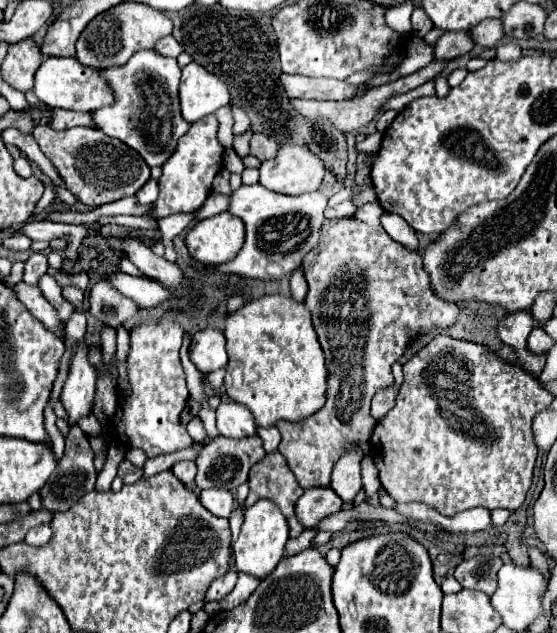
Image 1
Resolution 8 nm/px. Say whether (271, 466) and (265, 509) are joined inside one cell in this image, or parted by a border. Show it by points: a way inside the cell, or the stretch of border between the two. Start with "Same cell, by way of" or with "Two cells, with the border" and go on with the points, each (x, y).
Two cells, with the border (247, 507), (253, 506), (261, 499), (276, 501), (276, 504), (280, 505), (284, 516), (287, 516), (291, 537)

